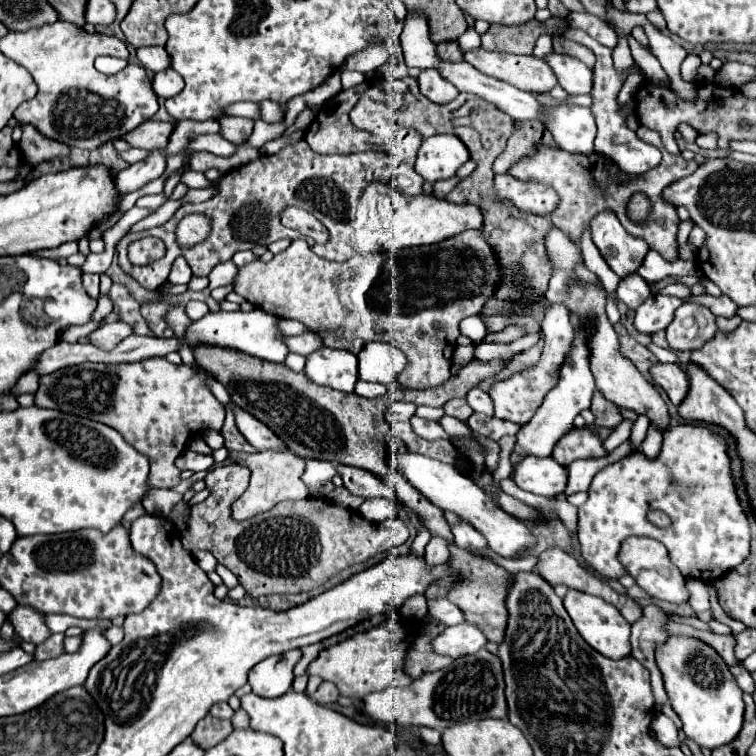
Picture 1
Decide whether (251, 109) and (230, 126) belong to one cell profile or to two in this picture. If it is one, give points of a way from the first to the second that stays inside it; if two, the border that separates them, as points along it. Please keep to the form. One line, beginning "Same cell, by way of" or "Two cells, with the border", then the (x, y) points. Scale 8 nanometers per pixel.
Two cells, with the border (223, 116), (246, 117), (247, 119), (253, 119), (255, 121)

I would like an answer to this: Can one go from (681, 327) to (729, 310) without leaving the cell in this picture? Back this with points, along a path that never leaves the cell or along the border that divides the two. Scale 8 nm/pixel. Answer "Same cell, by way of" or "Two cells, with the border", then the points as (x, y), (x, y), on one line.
Two cells, with the border (685, 301), (689, 303), (703, 304), (705, 307), (707, 307), (707, 309), (711, 310), (711, 313), (713, 313), (713, 315), (716, 316)

